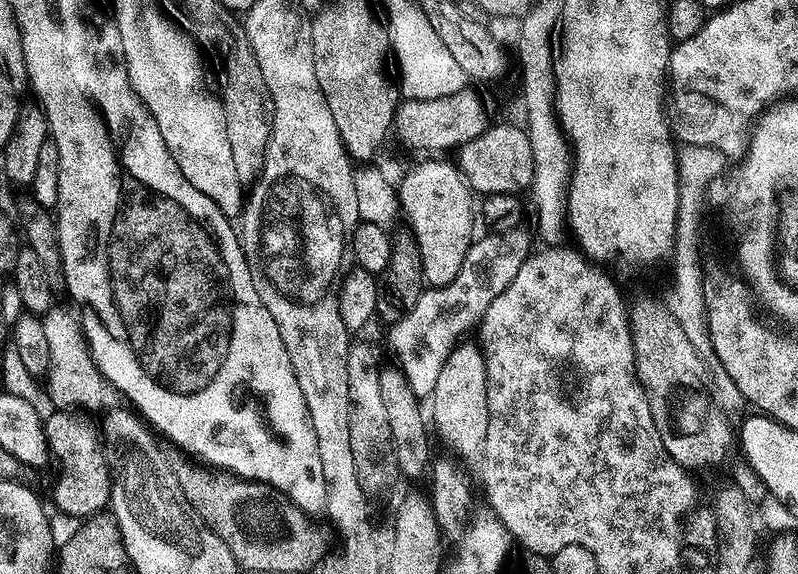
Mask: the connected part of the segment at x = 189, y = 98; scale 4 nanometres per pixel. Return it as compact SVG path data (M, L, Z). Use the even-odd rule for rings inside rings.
M185 32L182 38L185 38L184 42L180 40L176 44L176 48L180 46L180 56L176 56L176 60L142 62L146 66L132 66L128 71L130 86L158 124L162 142L166 142L186 182L190 182L194 190L202 190L202 194L209 196L222 214L236 218L243 209L246 192L234 168L230 142L226 139L224 107L220 104L219 95L213 89L211 92L204 81L200 49Z

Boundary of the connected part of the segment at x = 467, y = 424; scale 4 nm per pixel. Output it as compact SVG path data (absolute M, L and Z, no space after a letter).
M476 342L457 344L450 358L446 358L446 366L442 366L442 371L438 374L438 382L434 382L434 390L430 397L431 423L435 429L437 426L456 447L483 449L488 425L487 389L484 349Z

